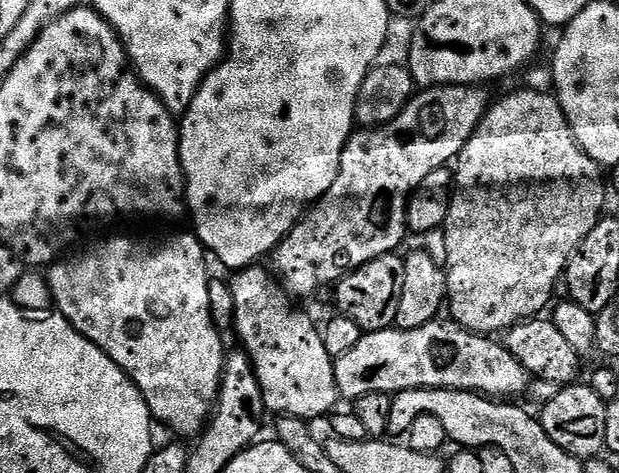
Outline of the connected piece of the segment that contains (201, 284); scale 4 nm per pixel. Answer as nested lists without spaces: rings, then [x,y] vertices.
[[[193,233],[174,235],[171,239],[164,240],[163,243],[141,243],[138,239],[106,239],[99,247],[84,252],[79,259],[70,259],[67,263],[55,262],[48,271],[50,292],[54,295],[54,307],[57,314],[74,324],[75,329],[81,335],[88,337],[88,341],[92,341],[104,353],[108,353],[108,357],[112,357],[112,361],[116,361],[116,365],[120,365],[120,369],[124,369],[124,373],[140,389],[151,416],[157,422],[159,419],[164,426],[171,427],[178,435],[194,435],[193,437],[201,436],[217,404],[218,388],[222,385],[224,362],[224,350],[222,351],[224,335],[212,321],[212,313],[208,305],[208,285],[212,275],[211,272],[206,272],[206,259],[208,260],[208,252],[198,240],[197,235]]]

